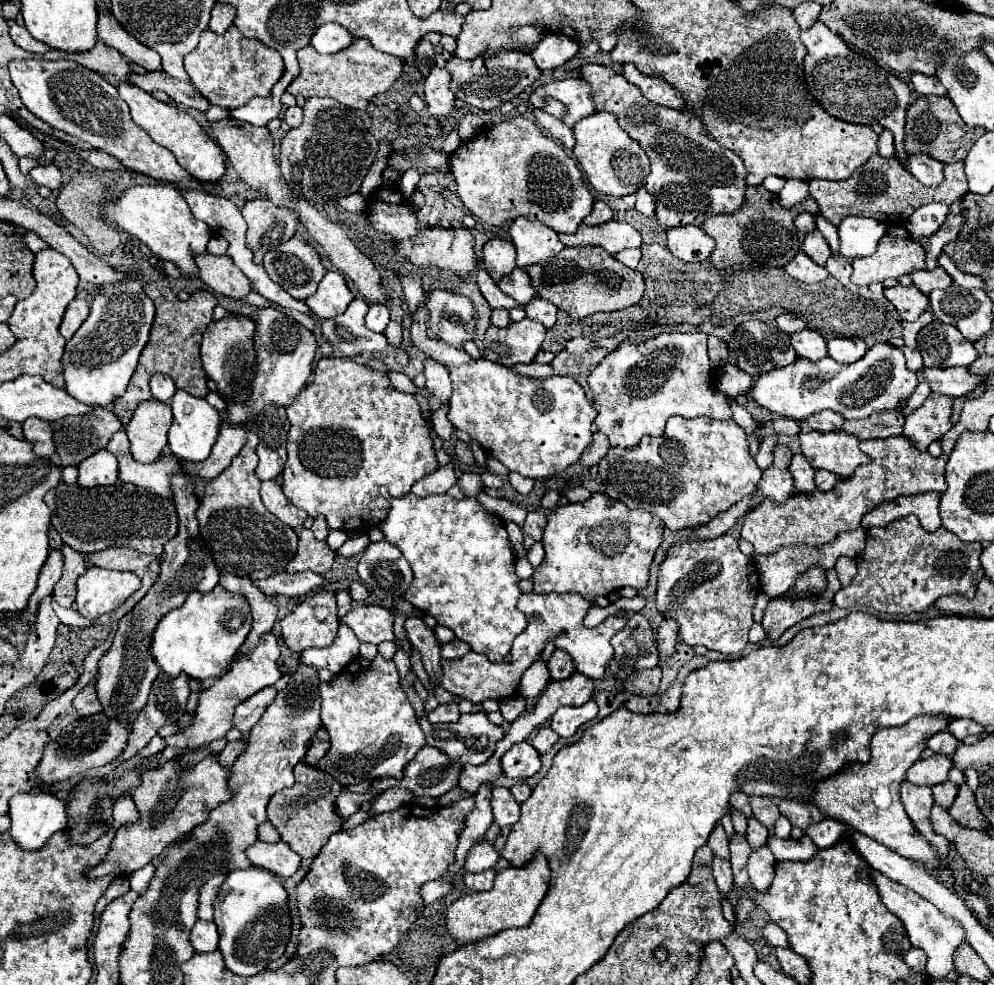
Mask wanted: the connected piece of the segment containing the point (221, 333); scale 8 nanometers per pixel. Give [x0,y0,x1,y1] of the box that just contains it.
[202,313,256,403]

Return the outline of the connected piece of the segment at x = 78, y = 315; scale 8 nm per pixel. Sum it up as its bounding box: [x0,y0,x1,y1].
[60,297,88,339]

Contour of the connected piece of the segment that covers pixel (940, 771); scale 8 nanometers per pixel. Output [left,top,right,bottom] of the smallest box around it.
[906,755,952,785]

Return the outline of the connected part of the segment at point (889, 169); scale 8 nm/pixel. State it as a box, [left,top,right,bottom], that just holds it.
[808,155,968,225]

